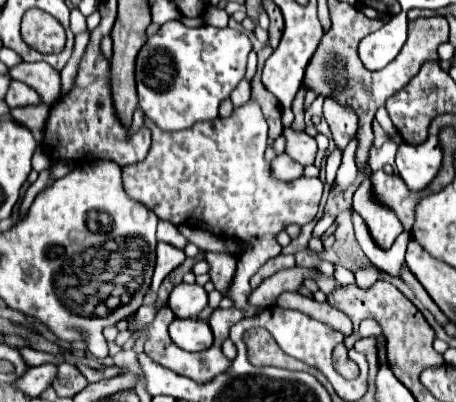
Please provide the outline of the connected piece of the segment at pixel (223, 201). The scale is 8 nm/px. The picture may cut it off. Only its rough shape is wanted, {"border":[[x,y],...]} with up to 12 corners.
{"border":[[254,100],[162,132],[122,168],[160,220],[252,248],[228,298],[252,318],[250,276],[274,236],[314,220],[318,178],[278,182]]}

